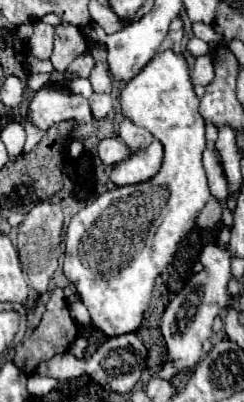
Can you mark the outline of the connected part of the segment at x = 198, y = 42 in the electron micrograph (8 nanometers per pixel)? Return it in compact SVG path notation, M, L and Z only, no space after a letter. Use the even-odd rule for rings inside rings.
M190 37L190 41L188 41L188 53L190 53L192 57L206 55L206 53L208 53L208 43L202 41L202 39L198 39L198 37Z

